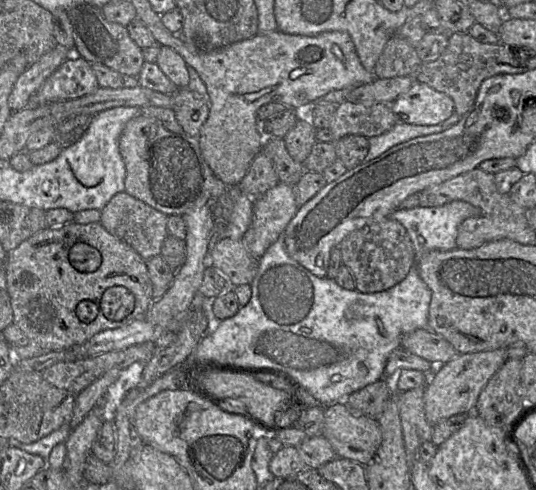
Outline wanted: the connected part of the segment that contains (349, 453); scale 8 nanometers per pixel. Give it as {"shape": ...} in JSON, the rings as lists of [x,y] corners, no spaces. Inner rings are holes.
{"shape":[[[343,402],[325,406],[322,436],[331,444],[338,457],[353,460],[367,465],[375,456],[382,442],[382,431],[376,419],[361,416],[355,417]]]}

